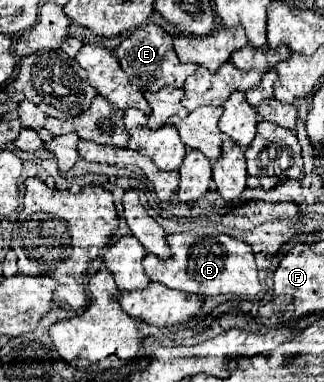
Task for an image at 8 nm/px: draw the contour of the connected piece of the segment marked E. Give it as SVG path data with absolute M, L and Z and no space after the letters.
M148 23L146 27L138 27L130 37L126 37L118 49L116 49L120 67L126 71L130 81L138 85L140 91L152 91L156 93L158 89L166 85L182 87L186 77L190 77L196 71L194 63L182 63L172 47L172 35L168 35L162 27L156 23Z

